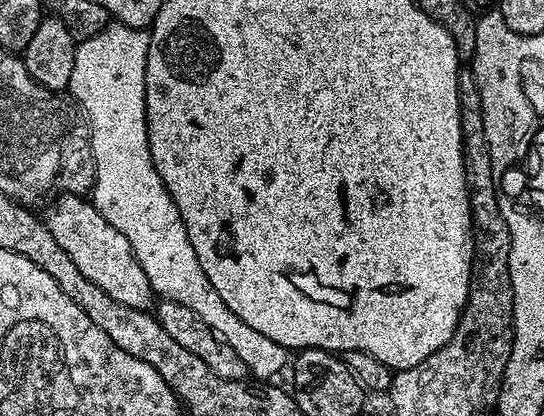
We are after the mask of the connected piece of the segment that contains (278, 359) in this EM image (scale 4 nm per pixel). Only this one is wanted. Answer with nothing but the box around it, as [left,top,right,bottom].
[68,22,288,381]

